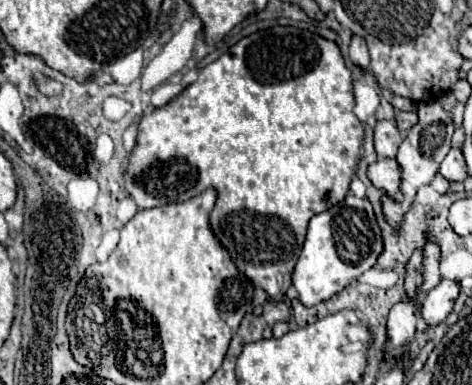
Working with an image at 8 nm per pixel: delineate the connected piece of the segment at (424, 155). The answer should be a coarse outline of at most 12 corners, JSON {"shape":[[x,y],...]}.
{"shape":[[436,101],[418,103],[418,123],[398,147],[400,195],[382,195],[398,231],[414,195],[446,153],[454,123]]}

